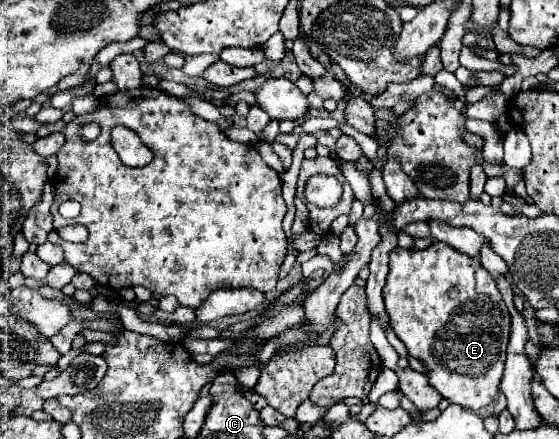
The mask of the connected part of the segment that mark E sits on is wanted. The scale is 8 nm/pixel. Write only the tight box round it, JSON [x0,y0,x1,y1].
[384,242,510,410]

